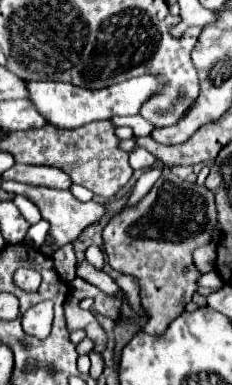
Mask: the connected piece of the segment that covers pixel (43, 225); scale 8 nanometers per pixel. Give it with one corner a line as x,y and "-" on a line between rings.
43,219
30,227
24,242
35,248
39,248
45,240
50,224

